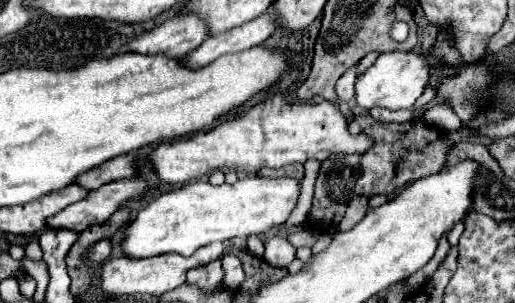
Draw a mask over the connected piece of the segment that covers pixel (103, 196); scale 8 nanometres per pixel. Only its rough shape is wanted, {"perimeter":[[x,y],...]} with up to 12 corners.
{"perimeter":[[145,178],[91,190],[47,220],[77,232],[103,224],[147,190]]}

